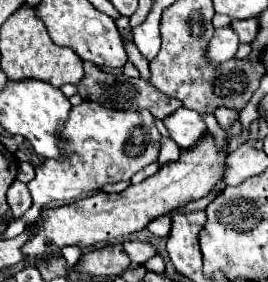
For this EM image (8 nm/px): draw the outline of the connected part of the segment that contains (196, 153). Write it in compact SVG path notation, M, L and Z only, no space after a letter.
M235 119L231 127L225 131L225 147L219 149L215 143L215 137L211 133L205 133L201 137L201 143L197 143L191 149L181 149L181 155L177 161L165 163L155 175L147 177L139 185L129 185L121 193L105 193L99 191L93 197L61 205L61 207L45 207L41 211L41 221L29 227L31 237L21 247L21 253L25 257L43 257L43 255L55 255L63 247L75 245L79 249L93 247L99 243L117 243L129 237L131 233L137 233L145 229L153 219L167 215L191 201L201 199L207 195L219 181L225 177L227 169L227 145L231 139L243 133L241 119Z

